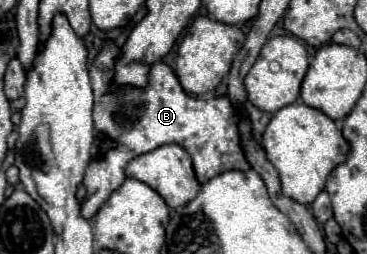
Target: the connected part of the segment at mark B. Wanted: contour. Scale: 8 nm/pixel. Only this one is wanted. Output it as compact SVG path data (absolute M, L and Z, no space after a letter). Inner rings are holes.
M110 42L104 44L102 52L90 66L90 80L94 88L94 126L96 130L116 140L116 148L106 152L102 158L90 162L84 174L86 198L80 202L82 216L90 220L98 208L110 198L110 194L124 182L126 164L164 144L180 144L190 152L194 162L194 172L198 180L204 184L210 178L218 176L226 170L248 170L242 156L242 148L238 144L238 116L232 108L228 96L210 98L210 100L196 100L188 96L178 78L174 76L172 68L164 62L156 62L150 70L150 84L146 88L114 88L112 86L112 70L114 58L118 56L118 48Z

